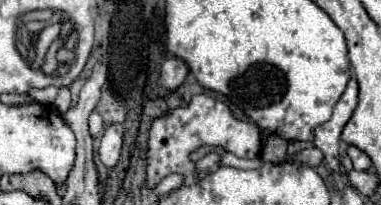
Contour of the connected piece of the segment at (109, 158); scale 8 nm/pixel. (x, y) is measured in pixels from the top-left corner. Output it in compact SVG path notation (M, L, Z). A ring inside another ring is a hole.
M113 123L104 132L102 142L100 142L100 162L108 168L116 166L120 158L123 144L124 127L121 123Z

